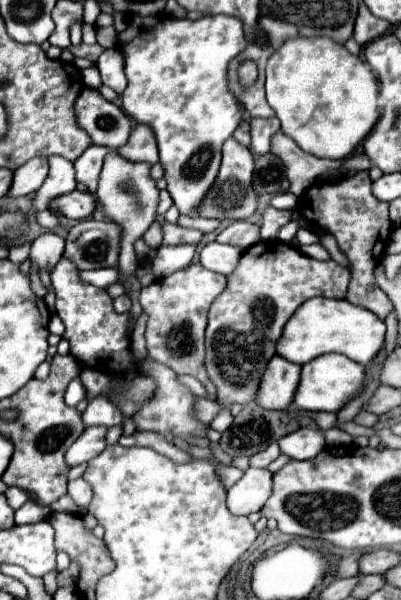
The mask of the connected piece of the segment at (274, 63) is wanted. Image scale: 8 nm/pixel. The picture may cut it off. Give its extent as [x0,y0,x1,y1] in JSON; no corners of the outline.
[265,37,383,159]

